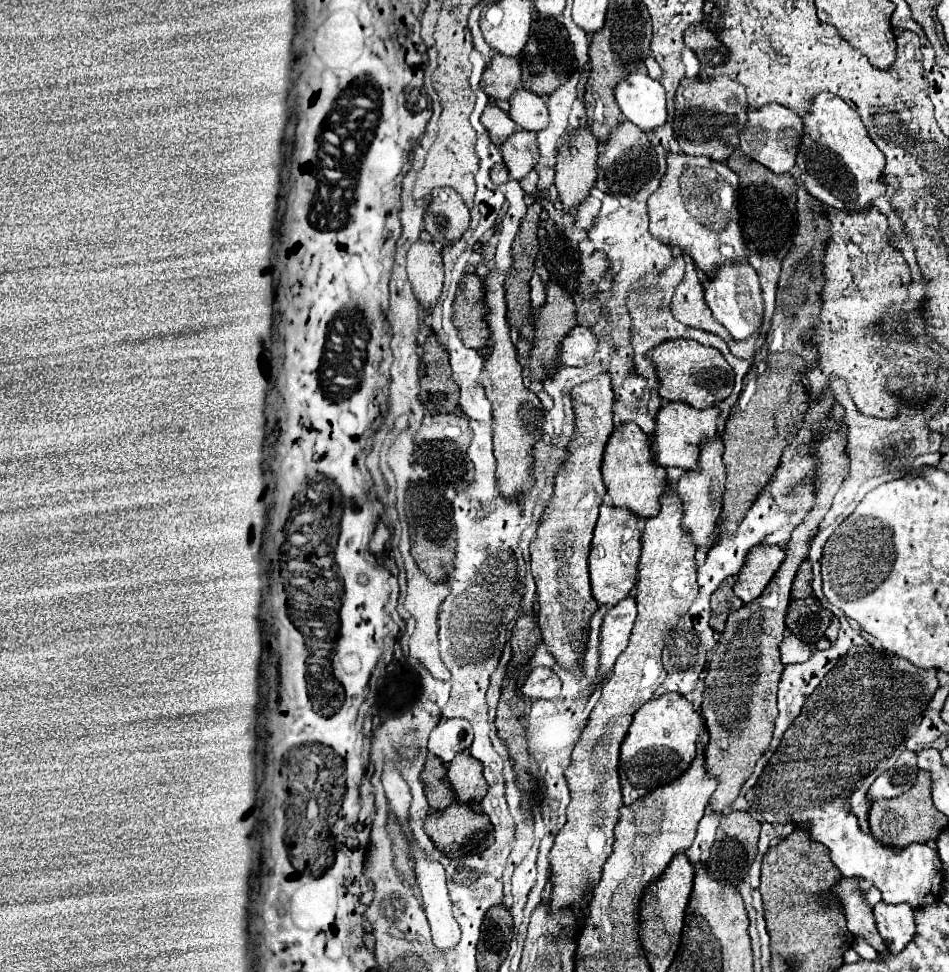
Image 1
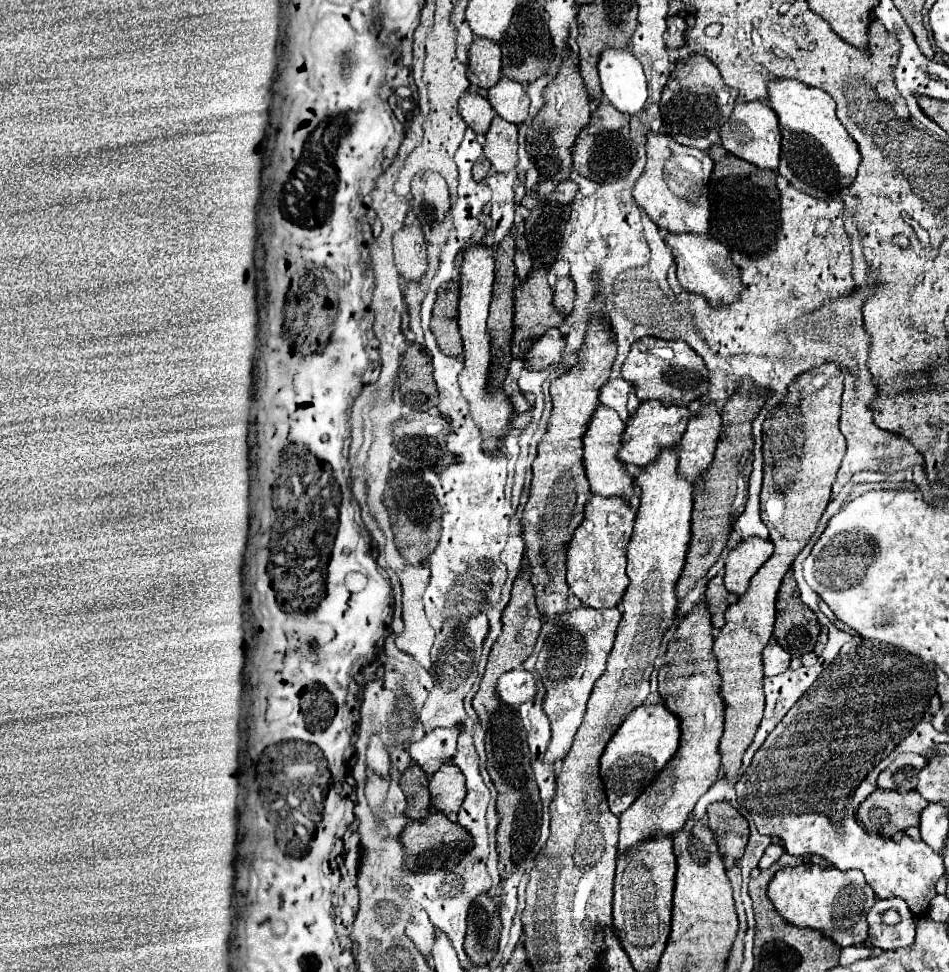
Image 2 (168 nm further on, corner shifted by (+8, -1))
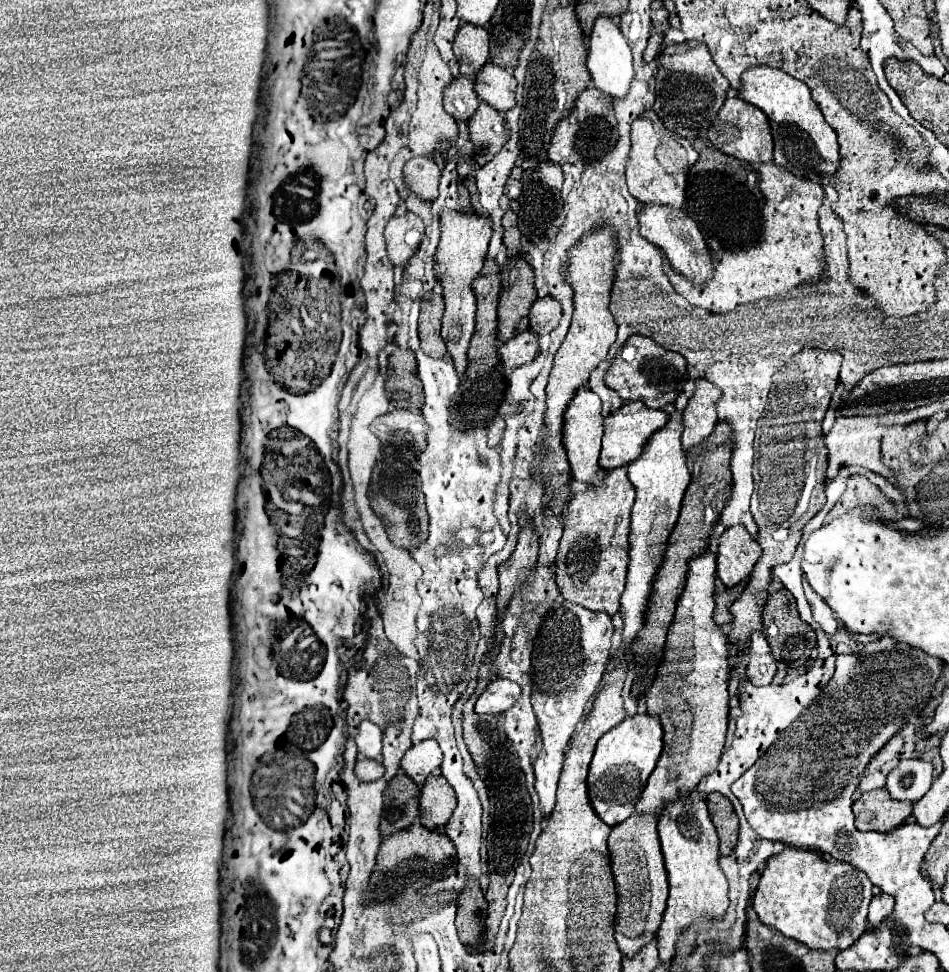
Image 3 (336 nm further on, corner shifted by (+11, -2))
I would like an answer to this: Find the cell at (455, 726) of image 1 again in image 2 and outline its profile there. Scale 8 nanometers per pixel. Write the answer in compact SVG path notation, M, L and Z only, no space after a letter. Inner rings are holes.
M433 729L425 737L409 747L411 759L431 777L443 763L449 763L455 755L457 729Z

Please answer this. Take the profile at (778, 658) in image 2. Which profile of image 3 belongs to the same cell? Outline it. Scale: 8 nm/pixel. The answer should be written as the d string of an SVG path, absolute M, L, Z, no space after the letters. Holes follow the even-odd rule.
M752 654L746 664L746 676L754 686L764 686L772 682L776 674L776 658L772 654Z

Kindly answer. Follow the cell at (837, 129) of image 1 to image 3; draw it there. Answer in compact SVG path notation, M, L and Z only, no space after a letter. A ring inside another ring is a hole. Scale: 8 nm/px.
M756 66L742 74L740 98L766 112L774 136L774 164L788 168L794 176L814 178L814 174L836 174L840 168L840 146L836 130L824 120L820 106L812 100L804 82L786 76L770 66Z

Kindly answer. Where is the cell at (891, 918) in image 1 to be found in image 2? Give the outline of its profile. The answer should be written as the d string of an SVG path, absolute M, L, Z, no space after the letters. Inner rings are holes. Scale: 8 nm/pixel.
M891 897L891 899L879 899L873 909L867 915L869 921L869 939L875 947L879 949L899 949L899 947L909 947L915 941L915 925L917 925L917 917L911 913L911 909L907 907L907 903L899 897ZM887 909L895 909L901 915L901 921L893 927L887 927L881 921L881 915Z

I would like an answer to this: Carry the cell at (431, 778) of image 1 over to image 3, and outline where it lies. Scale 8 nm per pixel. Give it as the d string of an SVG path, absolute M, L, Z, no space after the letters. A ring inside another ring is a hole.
M406 774L392 778L384 792L384 818L380 822L382 836L390 836L410 826L420 814L420 788Z

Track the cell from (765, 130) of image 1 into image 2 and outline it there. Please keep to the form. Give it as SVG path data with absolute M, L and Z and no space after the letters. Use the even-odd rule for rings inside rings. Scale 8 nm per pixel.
M747 101L735 105L731 117L719 131L721 135L721 145L737 155L739 159L745 159L761 169L771 169L775 171L779 165L779 147L781 147L781 133L779 133L779 121L775 111L767 107L767 103L761 101Z

